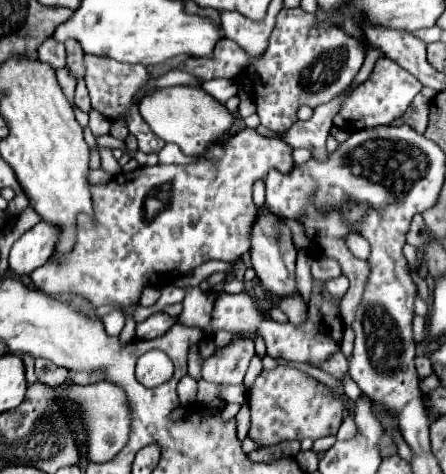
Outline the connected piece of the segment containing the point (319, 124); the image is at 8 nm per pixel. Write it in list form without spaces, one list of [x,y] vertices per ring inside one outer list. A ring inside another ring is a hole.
[[[350,92],[318,106],[310,120],[294,122],[294,126],[278,138],[282,138],[282,142],[286,142],[292,148],[308,148],[312,152],[312,156],[318,160],[326,158],[328,152],[324,148],[324,142],[328,138],[328,130],[332,128],[332,118],[340,112],[342,102],[348,98],[348,94]]]

